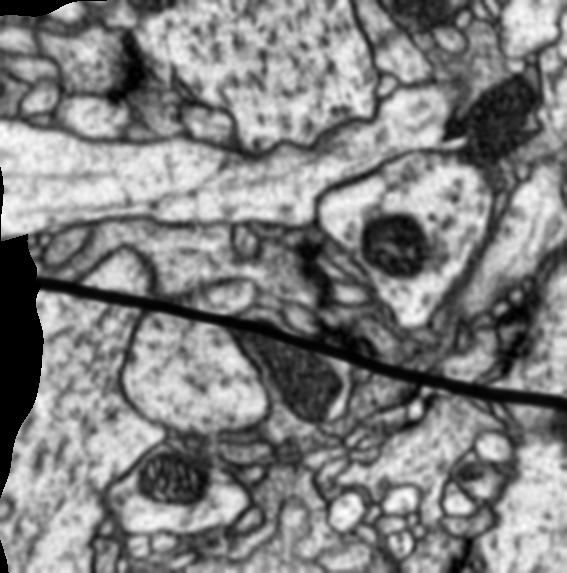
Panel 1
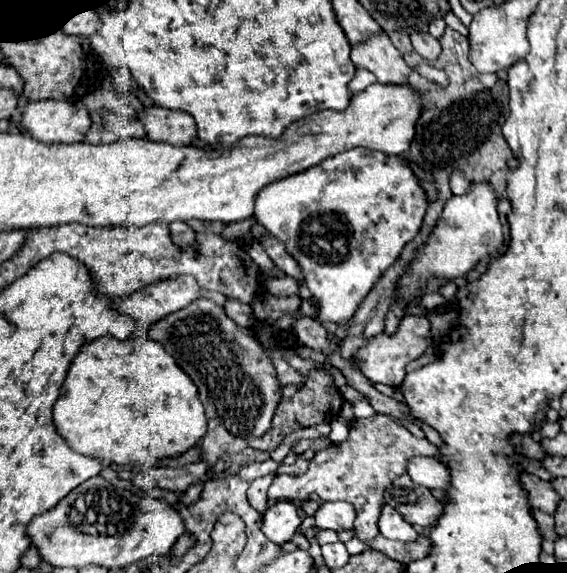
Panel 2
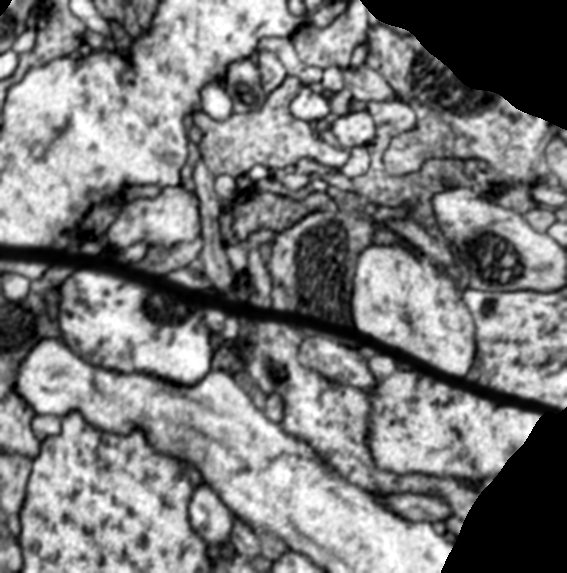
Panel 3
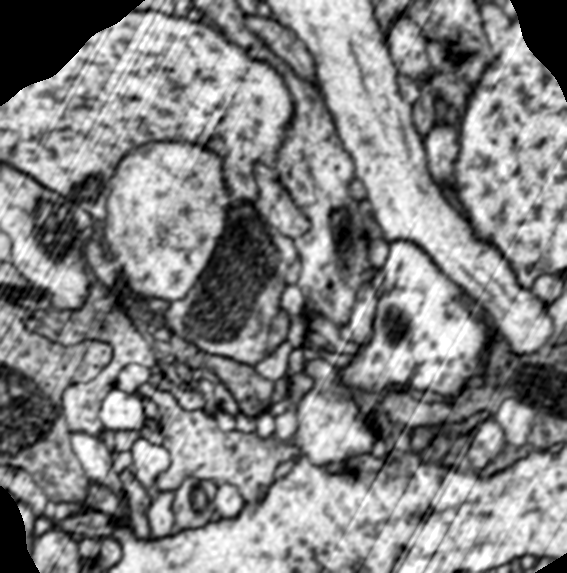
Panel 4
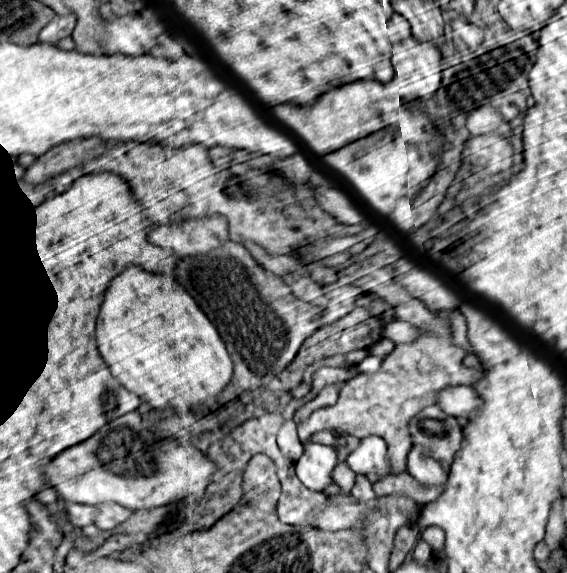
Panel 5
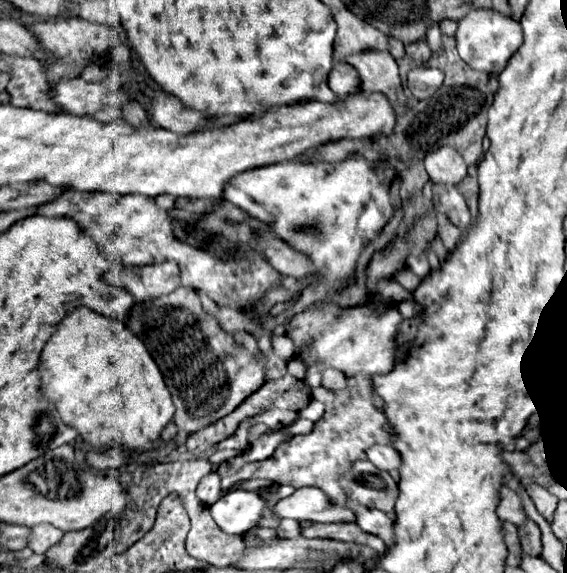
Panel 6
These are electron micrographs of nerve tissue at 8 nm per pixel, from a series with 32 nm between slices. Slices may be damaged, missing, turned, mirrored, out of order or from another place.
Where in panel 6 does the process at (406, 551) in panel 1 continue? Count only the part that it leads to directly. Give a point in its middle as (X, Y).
(289, 529)

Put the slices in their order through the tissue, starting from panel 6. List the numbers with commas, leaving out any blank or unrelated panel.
6, 4, 5, 3, 2, 1

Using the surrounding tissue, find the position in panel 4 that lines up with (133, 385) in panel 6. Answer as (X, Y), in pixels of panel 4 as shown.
(179, 245)

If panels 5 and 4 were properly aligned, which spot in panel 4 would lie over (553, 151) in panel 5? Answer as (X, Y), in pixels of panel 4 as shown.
(514, 497)

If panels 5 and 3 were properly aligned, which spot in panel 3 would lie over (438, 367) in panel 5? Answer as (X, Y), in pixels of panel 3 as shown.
(219, 143)

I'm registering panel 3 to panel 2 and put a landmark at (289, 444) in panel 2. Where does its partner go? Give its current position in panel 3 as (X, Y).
(303, 188)

